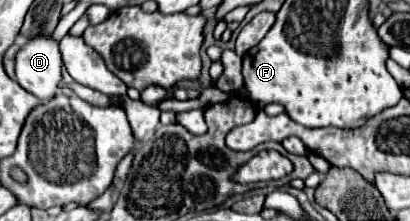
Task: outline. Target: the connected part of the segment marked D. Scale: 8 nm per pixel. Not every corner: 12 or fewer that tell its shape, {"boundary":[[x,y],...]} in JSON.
{"boundary":[[34,38],[16,56],[16,82],[44,102],[62,84],[52,38]]}

